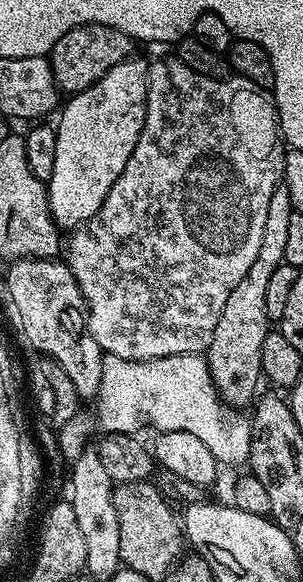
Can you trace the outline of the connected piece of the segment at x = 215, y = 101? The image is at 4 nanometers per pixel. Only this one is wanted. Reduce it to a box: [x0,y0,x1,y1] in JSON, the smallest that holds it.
[67,57,286,361]

